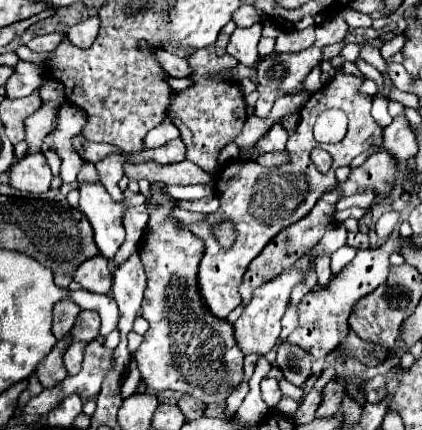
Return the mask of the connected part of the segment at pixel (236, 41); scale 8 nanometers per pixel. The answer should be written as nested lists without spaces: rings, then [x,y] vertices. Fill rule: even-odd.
[[[253,24],[251,28],[237,28],[231,34],[231,40],[227,44],[227,52],[239,60],[239,64],[247,68],[255,68],[259,54],[257,54],[257,44],[261,38],[263,24]]]

